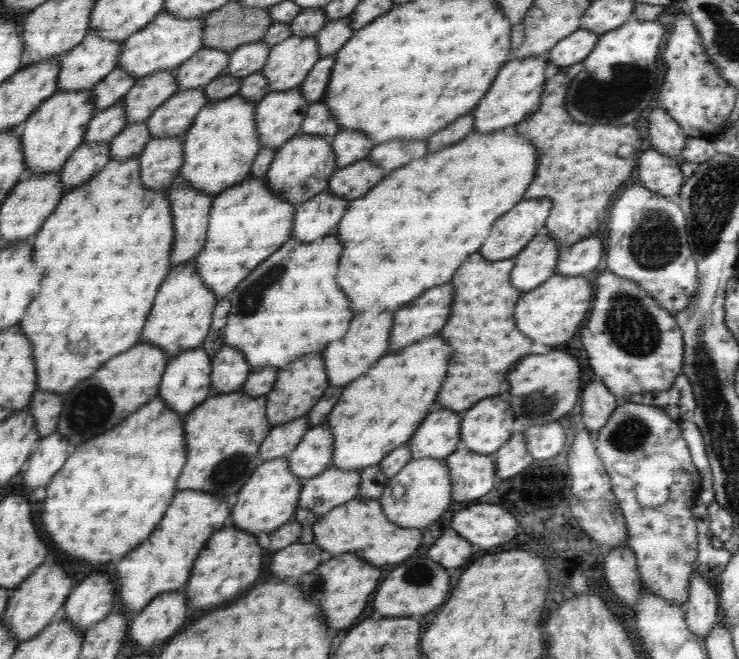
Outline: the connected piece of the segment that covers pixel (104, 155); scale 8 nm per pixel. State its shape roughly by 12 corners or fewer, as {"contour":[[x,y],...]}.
{"contour":[[84,142],[62,166],[64,191],[86,184],[111,161],[109,142]]}

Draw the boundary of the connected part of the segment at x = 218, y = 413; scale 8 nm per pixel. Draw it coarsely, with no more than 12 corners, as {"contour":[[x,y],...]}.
{"contour":[[212,393],[182,418],[176,488],[230,500],[262,462],[266,395]]}

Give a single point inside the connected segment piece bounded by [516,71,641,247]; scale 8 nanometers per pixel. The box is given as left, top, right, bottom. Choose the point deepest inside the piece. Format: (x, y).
(580, 168)

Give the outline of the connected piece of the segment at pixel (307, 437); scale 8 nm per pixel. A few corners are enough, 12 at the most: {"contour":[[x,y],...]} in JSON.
{"contour":[[327,423],[309,428],[286,460],[303,482],[332,462]]}

